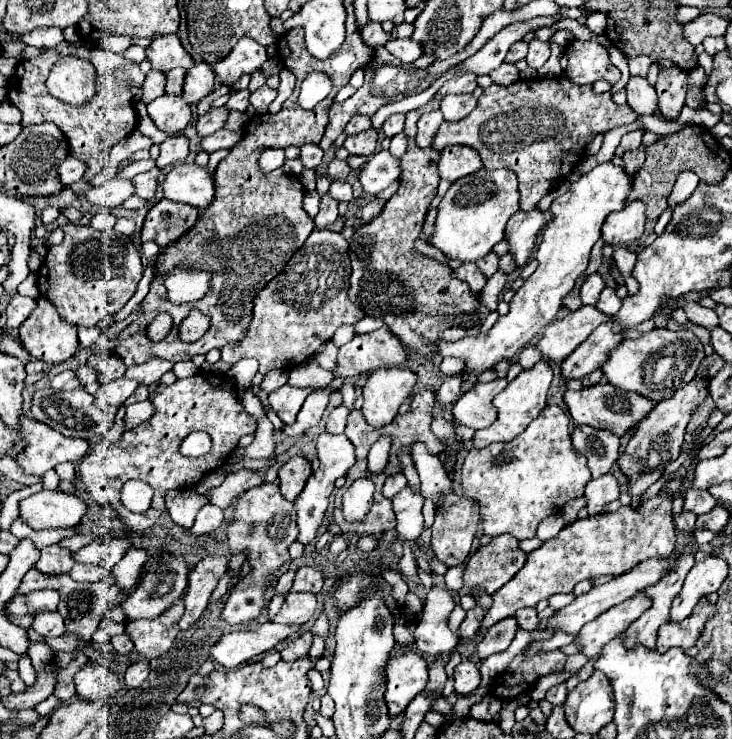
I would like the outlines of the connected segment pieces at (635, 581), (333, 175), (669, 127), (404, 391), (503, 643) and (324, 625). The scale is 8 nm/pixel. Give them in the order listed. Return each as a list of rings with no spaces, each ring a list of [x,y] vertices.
[[[674,550],[670,556],[664,556],[664,558],[648,558],[648,560],[640,562],[640,566],[634,566],[632,570],[628,570],[628,574],[622,574],[622,576],[618,576],[618,578],[612,578],[610,582],[606,582],[606,584],[602,584],[602,586],[594,586],[588,594],[576,596],[576,600],[574,600],[572,604],[560,608],[554,616],[542,618],[536,630],[538,630],[538,632],[550,630],[552,634],[556,634],[556,632],[578,634],[580,628],[582,628],[586,622],[598,618],[598,616],[600,616],[602,612],[606,612],[608,608],[612,608],[612,606],[616,606],[616,604],[632,598],[634,594],[638,594],[638,592],[642,592],[644,588],[648,588],[648,586],[656,584],[658,580],[662,580],[662,578],[664,578],[668,572],[672,572],[672,568],[678,564],[678,556],[680,556],[680,552]]]
[[[334,158],[334,160],[328,164],[328,168],[326,168],[326,176],[328,176],[330,180],[346,180],[348,172],[350,172],[350,166],[348,166],[344,160],[338,160],[338,158]]]
[[[638,116],[637,121],[644,127],[645,131],[652,131],[658,135],[664,136],[680,131],[686,124],[691,125],[692,122],[679,123],[675,121],[661,120],[655,116]]]
[[[380,368],[374,370],[362,388],[364,404],[362,414],[370,426],[382,428],[390,424],[402,402],[412,396],[418,376],[406,368]]]
[[[514,616],[496,622],[496,626],[490,626],[486,630],[486,634],[482,636],[482,640],[478,642],[478,648],[476,648],[478,650],[478,656],[484,660],[490,654],[504,652],[510,646],[516,630],[518,630],[518,624],[516,624],[516,618]]]
[[[320,612],[318,620],[314,622],[314,626],[312,626],[312,636],[320,636],[324,642],[328,640],[328,636],[330,636],[330,624],[328,624],[328,618],[326,618],[324,612]]]

